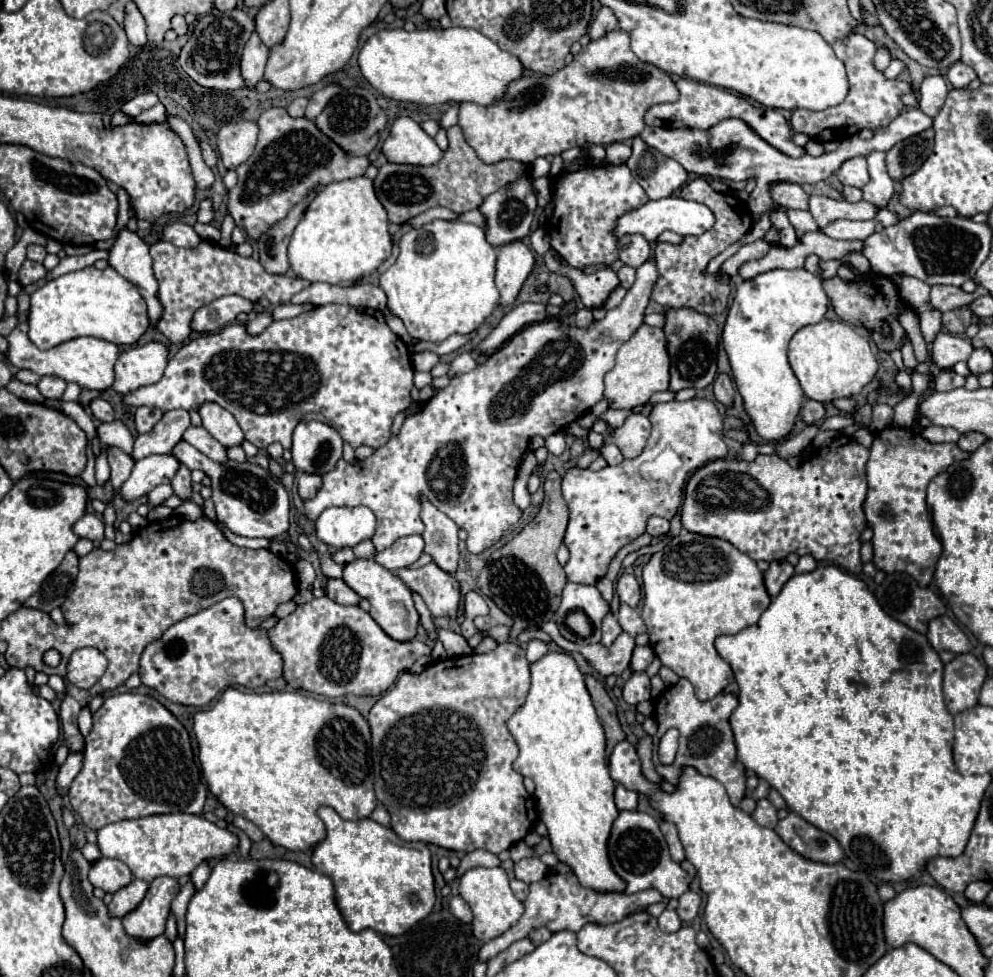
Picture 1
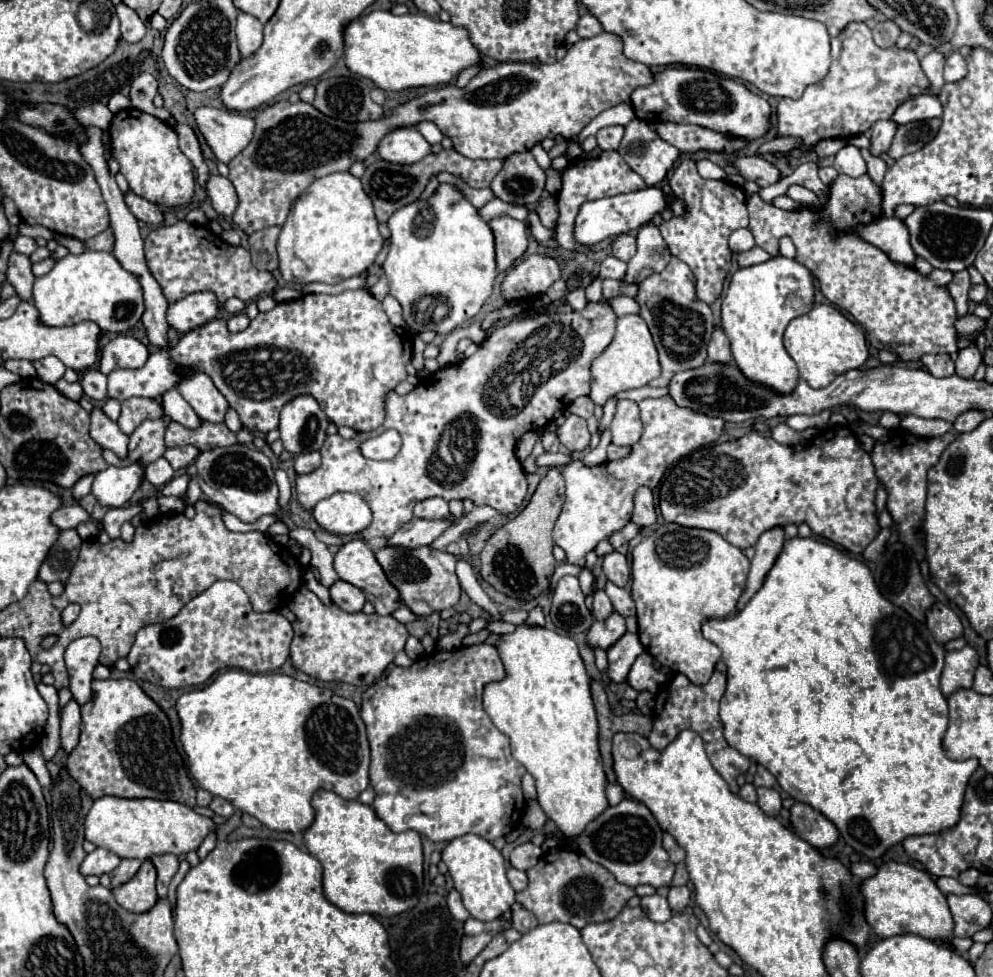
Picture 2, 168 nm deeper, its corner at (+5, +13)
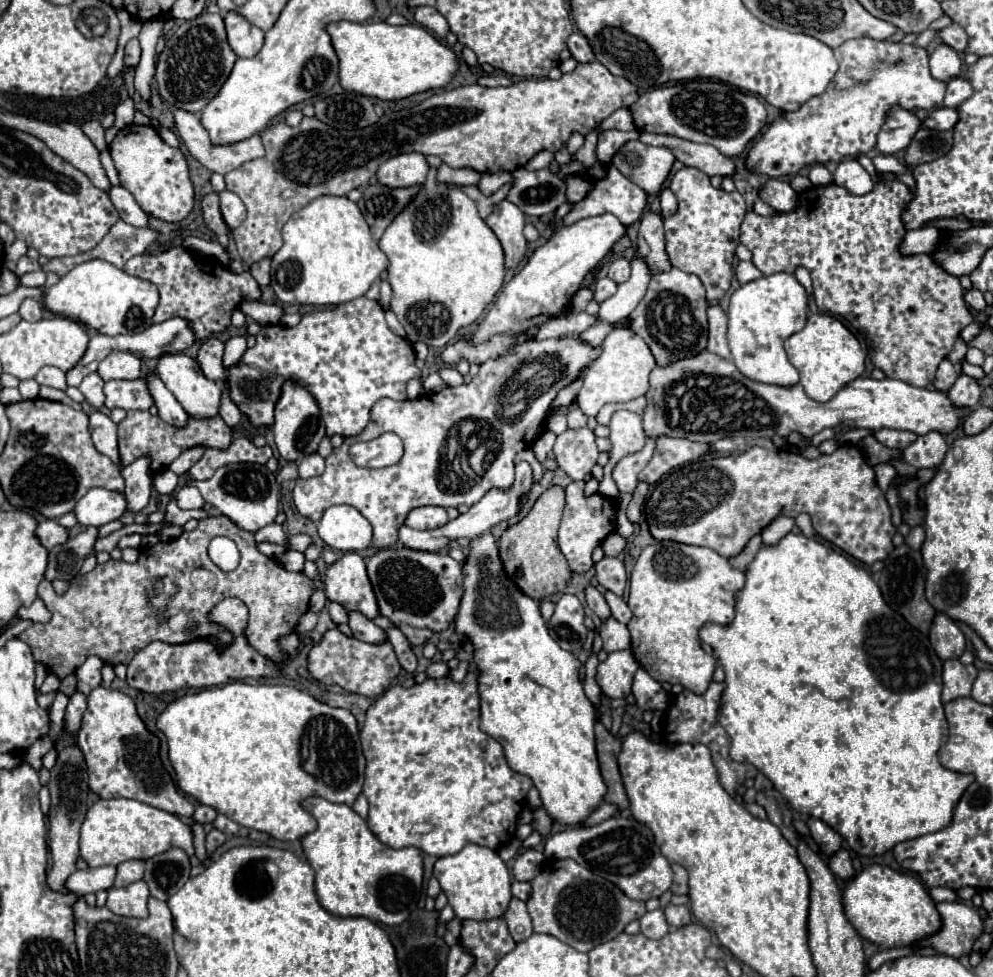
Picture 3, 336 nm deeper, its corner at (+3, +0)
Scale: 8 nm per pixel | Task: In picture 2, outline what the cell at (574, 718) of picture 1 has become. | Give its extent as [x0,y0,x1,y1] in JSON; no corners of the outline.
[483,623,607,833]

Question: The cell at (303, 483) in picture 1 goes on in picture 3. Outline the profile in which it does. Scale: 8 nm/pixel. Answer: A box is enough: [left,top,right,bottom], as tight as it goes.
[299,454,325,478]

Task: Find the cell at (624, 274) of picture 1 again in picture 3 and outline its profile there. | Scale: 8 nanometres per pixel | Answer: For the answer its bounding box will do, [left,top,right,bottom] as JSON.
[595,278,617,302]

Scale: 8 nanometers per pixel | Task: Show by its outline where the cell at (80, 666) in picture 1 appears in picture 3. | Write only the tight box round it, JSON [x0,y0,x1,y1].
[75,656,103,696]

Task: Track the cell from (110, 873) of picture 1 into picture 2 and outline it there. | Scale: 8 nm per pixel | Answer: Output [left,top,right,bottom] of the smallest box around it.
[79,849,119,877]

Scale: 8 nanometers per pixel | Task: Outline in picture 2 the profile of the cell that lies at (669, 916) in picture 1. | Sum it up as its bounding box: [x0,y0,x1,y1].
[641,895,671,923]

